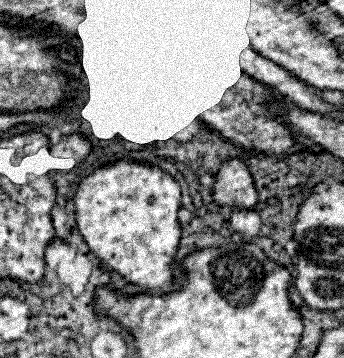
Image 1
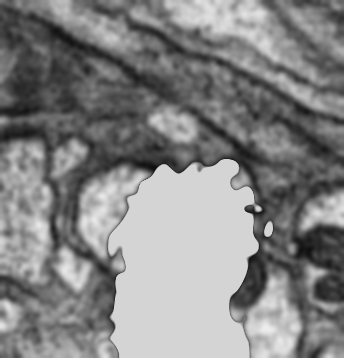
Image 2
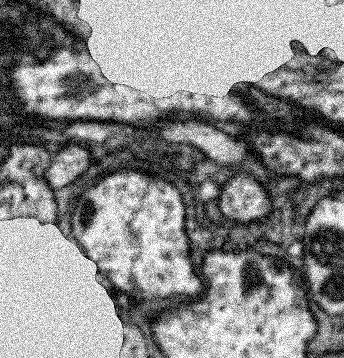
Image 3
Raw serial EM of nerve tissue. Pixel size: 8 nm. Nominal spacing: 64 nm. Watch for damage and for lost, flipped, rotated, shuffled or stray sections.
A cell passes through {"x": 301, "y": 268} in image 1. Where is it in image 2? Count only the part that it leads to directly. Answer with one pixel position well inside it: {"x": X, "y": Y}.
{"x": 343, "y": 252}

